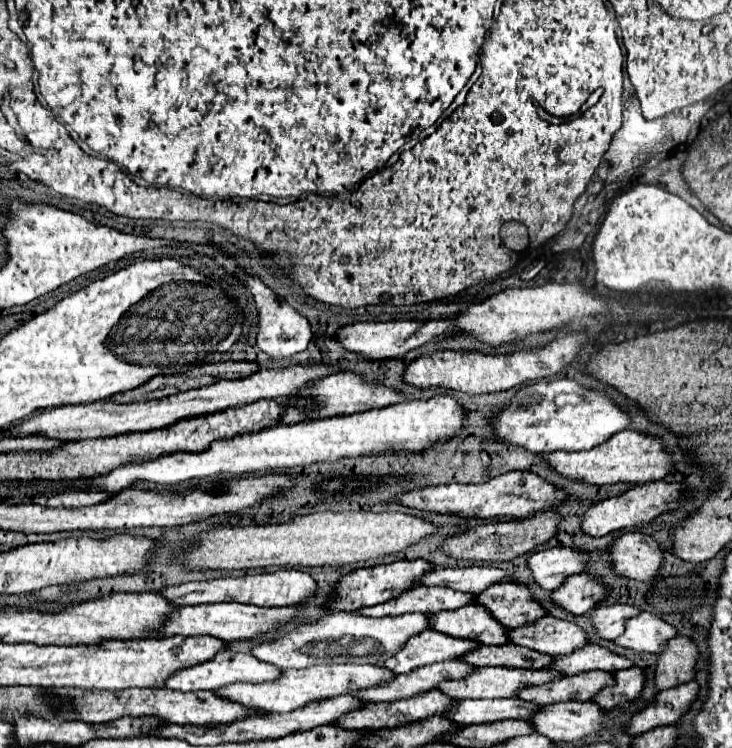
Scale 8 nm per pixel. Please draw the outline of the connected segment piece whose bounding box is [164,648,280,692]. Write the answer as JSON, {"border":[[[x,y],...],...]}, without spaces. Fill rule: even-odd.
{"border":[[[222,650],[218,652],[214,658],[206,660],[204,664],[196,664],[190,668],[182,668],[178,672],[174,672],[164,688],[170,690],[180,690],[180,692],[192,692],[192,690],[214,690],[214,688],[222,688],[226,684],[234,684],[234,682],[266,682],[266,680],[276,680],[280,676],[280,670],[274,668],[272,664],[260,662],[258,658],[250,656],[250,654],[242,654],[242,652],[232,652],[232,650]]]}

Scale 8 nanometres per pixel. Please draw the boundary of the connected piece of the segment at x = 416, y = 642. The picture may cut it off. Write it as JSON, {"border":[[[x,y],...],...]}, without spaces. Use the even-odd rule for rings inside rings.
{"border":[[[426,630],[420,634],[414,634],[406,640],[406,644],[386,662],[382,662],[382,668],[388,668],[390,672],[410,672],[418,666],[444,662],[444,660],[456,660],[464,652],[474,650],[478,644],[472,640],[460,640],[446,634],[438,634],[434,630]]]}

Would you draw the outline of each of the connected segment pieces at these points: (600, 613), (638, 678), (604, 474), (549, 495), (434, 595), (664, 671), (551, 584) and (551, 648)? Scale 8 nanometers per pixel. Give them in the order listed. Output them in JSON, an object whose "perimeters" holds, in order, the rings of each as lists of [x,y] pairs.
{"perimeters":[[[[614,604],[614,606],[598,606],[590,610],[590,618],[592,618],[592,626],[596,628],[596,634],[604,640],[614,640],[618,638],[618,634],[624,628],[624,622],[630,616],[636,616],[636,612],[640,612],[634,606],[628,604]]],[[[624,668],[612,672],[614,684],[602,688],[594,694],[592,702],[596,702],[600,708],[614,708],[618,704],[632,702],[640,696],[640,690],[644,686],[644,674],[640,668]]],[[[630,428],[616,432],[606,442],[594,446],[592,450],[580,450],[580,452],[556,450],[556,452],[542,454],[542,458],[546,466],[556,470],[562,478],[568,478],[574,482],[586,482],[594,486],[608,486],[616,482],[644,484],[652,480],[662,480],[668,472],[674,470],[670,464],[670,454],[664,450],[664,442],[660,438],[638,434]]],[[[508,472],[496,476],[484,484],[440,484],[420,490],[406,492],[398,498],[398,504],[422,512],[436,514],[456,514],[462,518],[494,518],[494,516],[514,516],[528,518],[536,512],[546,510],[546,504],[554,500],[554,488],[546,484],[540,476],[532,472]]],[[[414,586],[402,592],[398,598],[392,598],[388,602],[370,606],[370,608],[360,608],[358,612],[362,616],[398,616],[406,612],[442,612],[442,610],[452,610],[460,608],[466,604],[474,602],[474,594],[466,592],[450,592],[450,588],[422,588]]],[[[684,636],[670,638],[666,648],[658,652],[656,672],[654,672],[656,688],[666,690],[692,680],[696,660],[698,660],[698,650],[692,640]]],[[[550,548],[532,554],[526,566],[534,582],[542,590],[552,592],[558,584],[562,584],[562,578],[578,574],[586,568],[586,556],[580,552],[570,552],[570,548]]],[[[544,616],[542,620],[524,624],[520,628],[508,628],[506,636],[512,644],[550,656],[564,656],[574,648],[588,644],[588,638],[580,626],[552,616]]]]}

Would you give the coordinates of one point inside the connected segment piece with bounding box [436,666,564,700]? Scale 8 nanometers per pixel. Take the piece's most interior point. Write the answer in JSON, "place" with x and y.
{"place":[491,681]}

